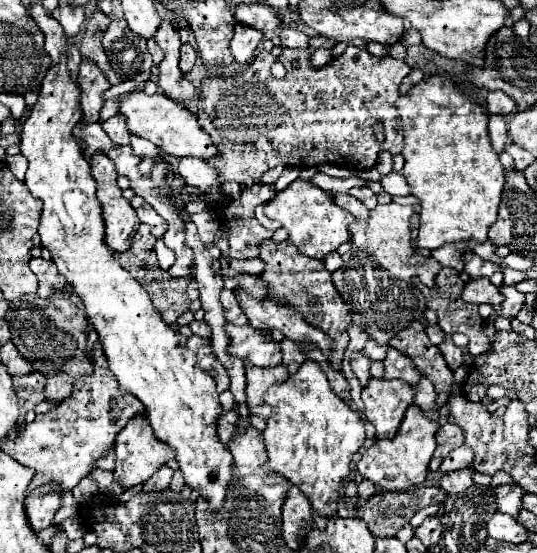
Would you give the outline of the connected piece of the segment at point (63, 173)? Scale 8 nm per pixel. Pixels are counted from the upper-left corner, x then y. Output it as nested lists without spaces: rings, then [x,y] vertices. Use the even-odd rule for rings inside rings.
[[[67,55],[61,57],[59,65],[51,67],[41,83],[39,99],[31,109],[31,115],[23,123],[21,131],[21,153],[29,161],[29,169],[25,175],[25,185],[31,195],[43,201],[43,213],[39,223],[39,237],[41,247],[51,251],[51,257],[61,275],[75,287],[75,293],[81,297],[85,305],[85,315],[91,319],[95,331],[99,333],[99,341],[103,343],[103,353],[109,361],[109,369],[115,373],[119,387],[135,395],[147,409],[147,419],[155,431],[155,437],[169,447],[175,449],[175,459],[179,461],[179,469],[185,477],[185,483],[199,493],[199,497],[207,499],[209,511],[223,513],[225,499],[233,479],[233,457],[223,443],[219,443],[217,435],[217,421],[219,413],[225,409],[219,403],[219,393],[215,389],[213,377],[203,371],[197,361],[195,353],[187,349],[187,337],[175,333],[153,307],[145,289],[135,281],[129,271],[125,271],[111,255],[109,247],[105,245],[105,231],[101,219],[101,207],[95,197],[95,179],[91,175],[89,161],[83,157],[75,137],[73,127],[81,119],[79,107],[79,87],[71,81],[67,69]]]

